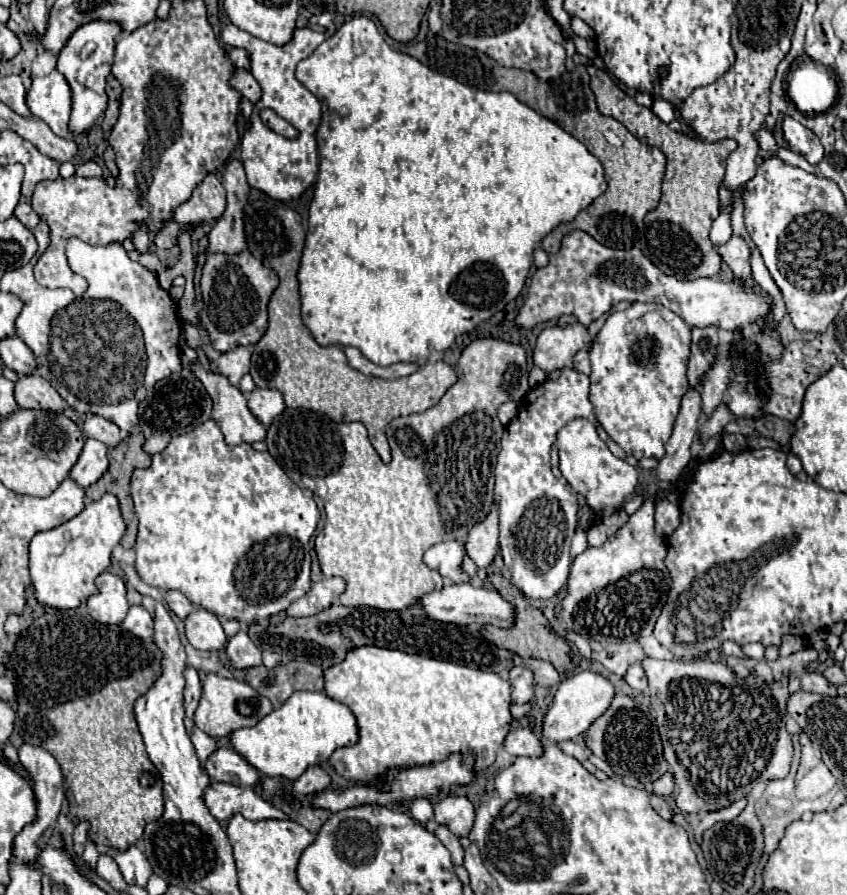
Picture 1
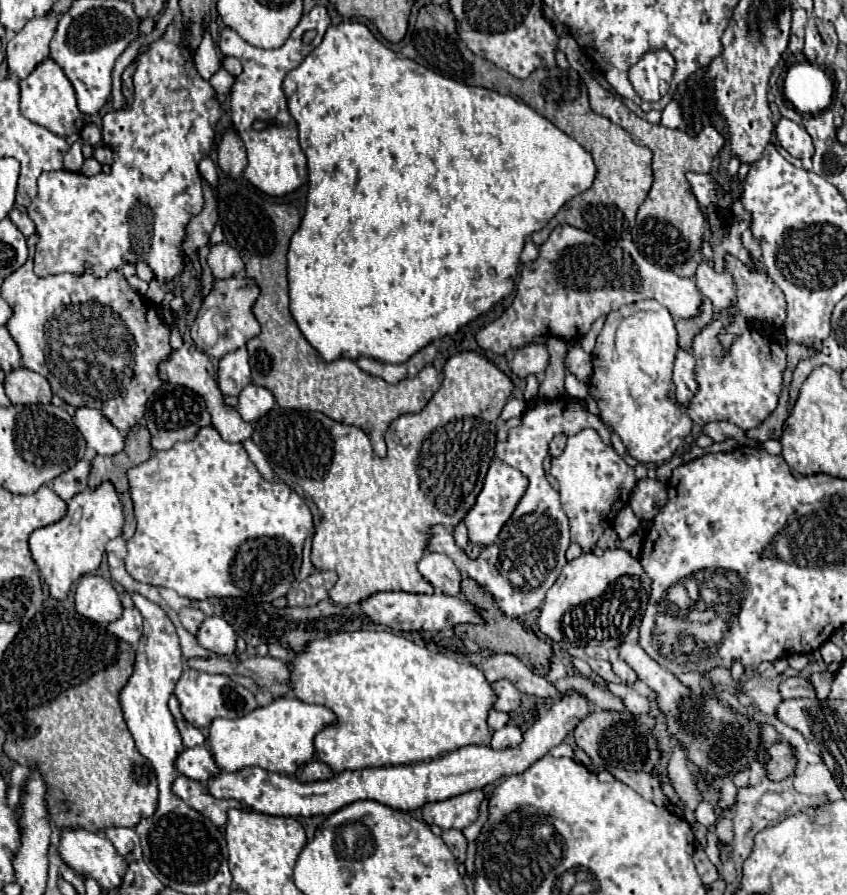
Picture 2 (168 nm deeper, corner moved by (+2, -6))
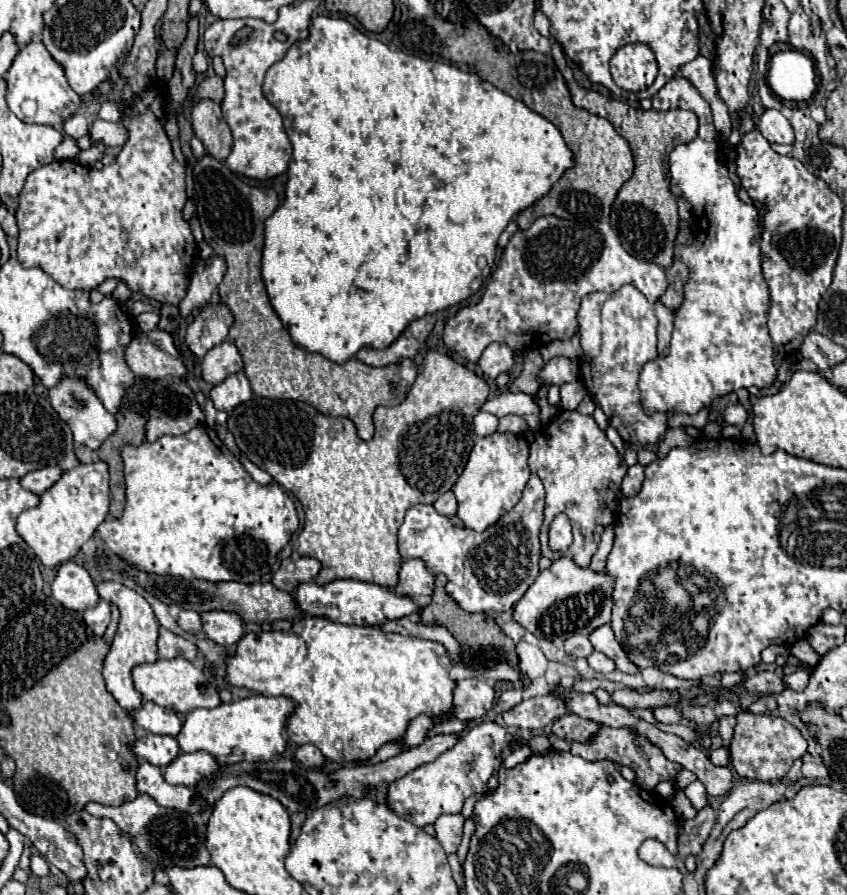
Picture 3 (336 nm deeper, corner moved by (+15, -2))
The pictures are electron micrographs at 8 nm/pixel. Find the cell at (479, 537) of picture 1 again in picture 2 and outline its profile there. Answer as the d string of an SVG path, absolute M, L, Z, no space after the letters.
M499 458L491 460L491 466L487 470L487 476L483 480L483 488L475 500L475 504L471 506L471 510L465 516L465 524L469 528L469 540L481 546L489 546L497 540L503 524L511 518L515 506L519 504L519 500L523 498L527 490L527 476L521 474L517 468L505 464Z

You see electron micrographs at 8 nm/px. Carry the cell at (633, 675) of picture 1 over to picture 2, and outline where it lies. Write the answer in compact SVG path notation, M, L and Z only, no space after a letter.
M615 660L615 662L611 662L611 666L613 666L613 672L615 672L623 682L633 684L633 682L637 680L635 672L629 668L629 664L627 664L627 662L623 662L623 660Z

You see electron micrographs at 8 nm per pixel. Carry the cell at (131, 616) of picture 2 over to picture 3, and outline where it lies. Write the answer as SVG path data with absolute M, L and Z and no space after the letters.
M100 600L98 606L88 608L88 610L84 612L84 622L86 622L86 626L88 626L96 636L104 636L108 624L110 624L110 618L112 618L112 614L110 614L110 604L108 604L106 600Z

